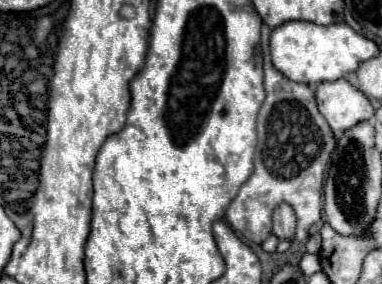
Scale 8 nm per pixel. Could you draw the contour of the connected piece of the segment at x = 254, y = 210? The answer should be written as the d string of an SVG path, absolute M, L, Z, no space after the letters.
M262 26L262 52L264 52L264 90L266 100L258 112L258 146L254 154L254 174L242 184L238 196L226 210L228 224L244 238L262 244L272 232L272 210L286 202L294 208L298 226L296 238L308 240L310 228L322 214L322 186L326 162L334 150L334 136L328 122L316 108L314 88L296 84L280 74L268 56L270 28Z

